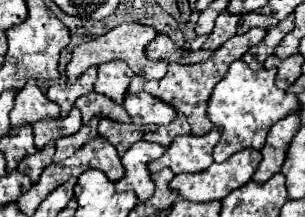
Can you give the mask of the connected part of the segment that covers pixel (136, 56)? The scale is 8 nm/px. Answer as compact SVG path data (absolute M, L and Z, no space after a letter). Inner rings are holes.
M124 23L124 25L118 25L118 27L114 27L112 31L108 31L106 35L96 37L96 39L92 39L92 41L88 41L88 43L76 47L74 53L72 53L72 61L70 61L68 67L66 67L66 77L68 77L68 81L76 81L76 79L78 79L88 67L92 67L92 65L98 67L98 65L102 65L102 63L120 59L120 61L126 61L128 67L130 67L136 75L142 75L144 79L162 79L162 77L166 75L168 63L164 63L164 61L158 61L158 63L156 63L156 61L150 61L150 59L146 57L146 45L148 45L154 37L156 37L156 31L154 31L152 27L146 27L146 25L140 25L140 23Z

